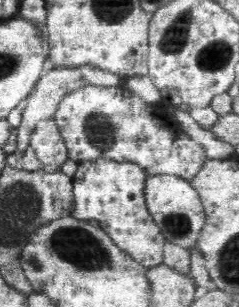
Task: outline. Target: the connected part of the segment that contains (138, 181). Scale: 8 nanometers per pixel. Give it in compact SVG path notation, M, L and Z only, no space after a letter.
M109 159L78 163L72 177L74 210L71 217L83 221L96 220L120 249L150 269L163 263L163 246L167 242L146 207L144 188L148 174L135 163L116 163Z

